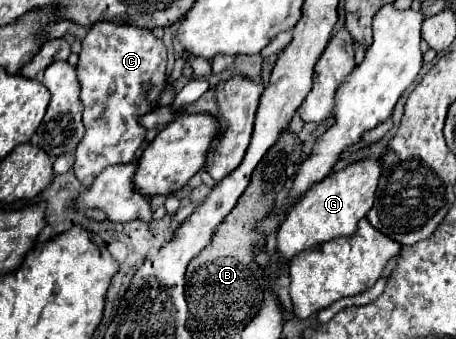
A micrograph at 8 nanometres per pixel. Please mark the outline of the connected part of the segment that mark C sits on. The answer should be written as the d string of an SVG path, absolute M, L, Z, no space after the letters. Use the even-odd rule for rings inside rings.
M96 22L86 38L82 40L80 62L78 62L78 80L80 80L80 100L84 104L82 122L86 134L78 148L74 150L74 174L84 188L96 180L96 176L114 164L132 162L136 150L146 138L146 128L140 124L140 118L152 112L164 94L166 86L166 48L160 38L148 28L132 24L114 24L114 22ZM144 84L150 84L150 90L144 90Z

